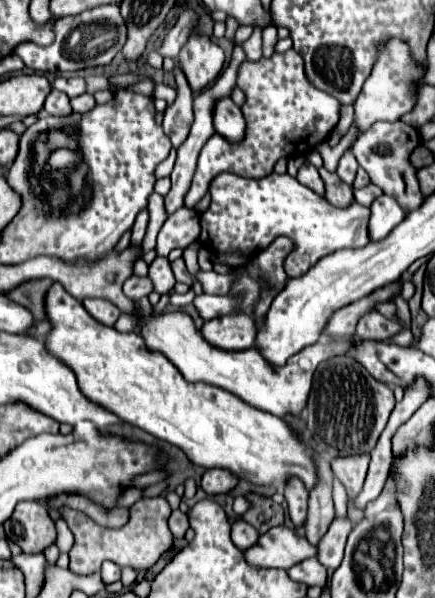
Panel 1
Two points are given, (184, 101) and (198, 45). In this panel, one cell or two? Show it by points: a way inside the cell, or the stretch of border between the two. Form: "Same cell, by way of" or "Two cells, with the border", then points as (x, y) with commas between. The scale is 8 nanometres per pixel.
Two cells, with the border (177, 58), (179, 66), (183, 69), (183, 72), (187, 77), (189, 86), (191, 87), (192, 93), (194, 95)

